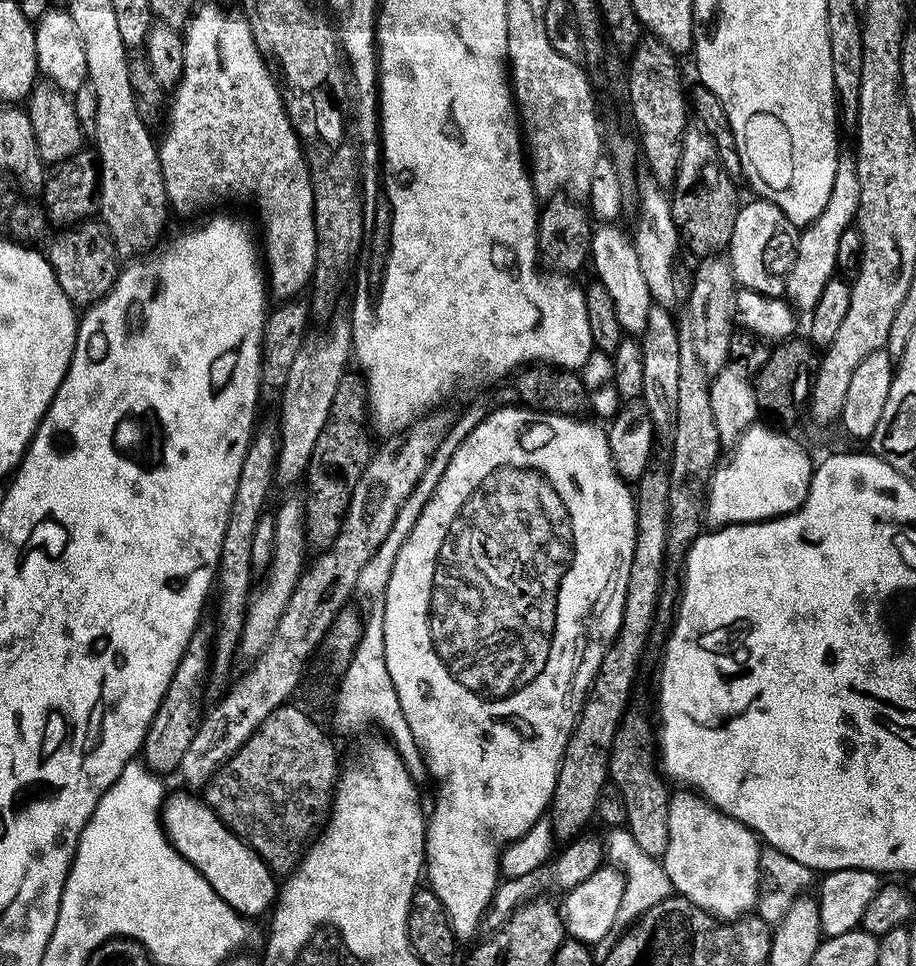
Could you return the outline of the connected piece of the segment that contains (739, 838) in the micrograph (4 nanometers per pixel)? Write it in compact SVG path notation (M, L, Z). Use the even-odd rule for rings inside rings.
M688 790L677 792L680 793L677 796L675 793L668 801L668 845L662 857L675 895L685 896L694 906L721 922L731 922L749 915L757 907L760 894L761 841L745 824L719 812L703 796Z

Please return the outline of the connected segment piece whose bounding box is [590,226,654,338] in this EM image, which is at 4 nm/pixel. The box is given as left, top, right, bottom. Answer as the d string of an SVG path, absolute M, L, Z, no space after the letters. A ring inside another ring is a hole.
M600 226L592 234L591 267L596 267L595 279L606 286L610 299L614 302L614 311L618 314L618 326L622 326L625 337L643 337L646 330L646 318L654 307L650 290L646 286L646 278L638 266L638 254L632 244L631 237L618 226Z

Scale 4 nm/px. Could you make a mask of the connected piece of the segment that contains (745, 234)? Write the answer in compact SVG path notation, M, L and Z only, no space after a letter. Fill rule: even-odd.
M752 198L749 204L747 201L734 222L734 234L726 249L726 259L732 267L737 285L758 294L783 297L788 271L796 257L797 239L797 225L790 223L778 205L759 198Z

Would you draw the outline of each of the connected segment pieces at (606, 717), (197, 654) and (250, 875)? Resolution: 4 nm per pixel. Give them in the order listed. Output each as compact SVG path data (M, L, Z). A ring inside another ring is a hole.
M626 610L622 626L603 656L595 678L588 689L587 698L580 708L576 727L568 738L567 750L561 764L559 782L550 805L550 820L555 839L568 842L575 839L593 816L600 794L608 782L608 764L615 732L622 722L632 682L636 676L636 666L640 662L650 628L654 626L651 611L632 612Z
M204 626L197 627L196 633L190 638L184 657L176 668L174 678L171 679L170 686L167 687L167 692L151 720L140 756L146 769L155 775L174 774L180 767L188 745L196 736L202 719L202 712L200 712L202 684L204 676L206 680L206 675L210 670L213 644L213 633L209 629L207 632Z
M183 791L173 796L171 793L160 809L162 831L169 844L182 859L189 860L202 873L206 882L214 886L218 898L225 900L232 908L245 910L266 907L268 879L273 879L274 873L248 844L225 827L211 806L197 797L196 801L191 791Z

